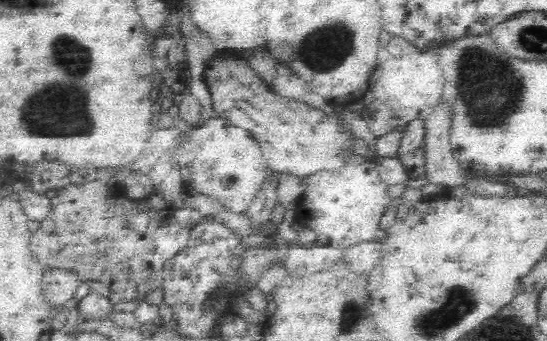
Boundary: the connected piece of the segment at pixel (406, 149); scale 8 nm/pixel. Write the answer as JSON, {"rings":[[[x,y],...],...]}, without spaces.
{"rings":[[[415,119],[412,121],[403,122],[400,124],[400,127],[402,129],[401,146],[399,146],[399,153],[397,154],[396,158],[402,163],[405,169],[407,169],[407,174],[409,174],[409,177],[420,183],[421,188],[421,179],[423,179],[425,172],[427,172],[425,150],[425,121],[423,119]]]}

